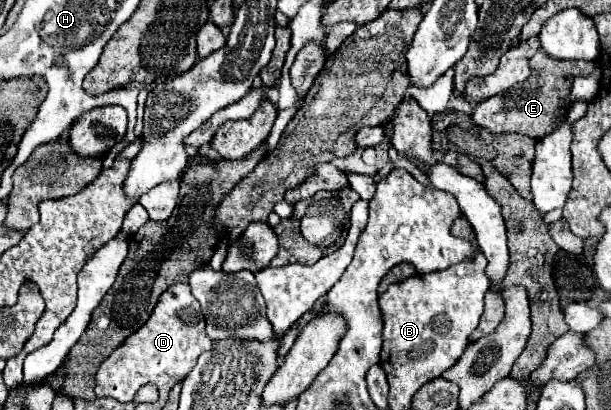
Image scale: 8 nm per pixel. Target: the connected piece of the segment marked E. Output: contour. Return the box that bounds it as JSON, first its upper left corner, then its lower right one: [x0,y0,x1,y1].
[472,51,592,139]

